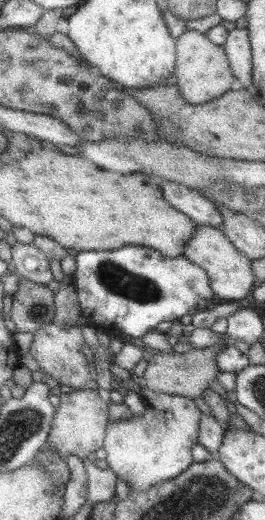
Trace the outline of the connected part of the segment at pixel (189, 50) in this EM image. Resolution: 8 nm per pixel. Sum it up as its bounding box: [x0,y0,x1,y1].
[173,30,234,105]

